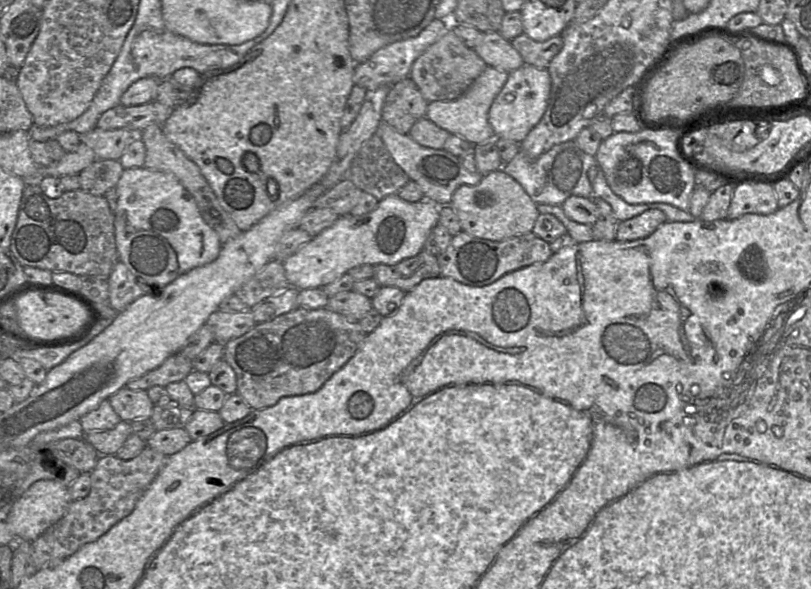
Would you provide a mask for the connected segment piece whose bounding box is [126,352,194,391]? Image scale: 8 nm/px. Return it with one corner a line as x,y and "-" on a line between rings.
178,352
168,357
154,370
131,380
126,387
131,390
145,391
153,386
166,387
170,383
183,381
193,370
193,360

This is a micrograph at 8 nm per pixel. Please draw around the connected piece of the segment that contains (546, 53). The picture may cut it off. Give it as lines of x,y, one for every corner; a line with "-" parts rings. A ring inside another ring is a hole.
522,33
511,40
511,43
522,56
525,65
545,69
563,47
563,39
560,35
537,42

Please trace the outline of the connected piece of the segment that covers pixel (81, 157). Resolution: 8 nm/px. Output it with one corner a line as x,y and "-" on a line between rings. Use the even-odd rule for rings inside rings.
80,143
77,150
66,152
59,161
42,167
42,176
61,178
66,175
79,174
96,160
94,150
88,145

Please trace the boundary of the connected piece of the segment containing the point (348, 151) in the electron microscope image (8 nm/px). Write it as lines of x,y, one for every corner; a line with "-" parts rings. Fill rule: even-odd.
381,86
366,92
362,107
353,123
339,137
336,157
321,183
327,190
346,177
353,158
362,143
377,133
382,122
382,108
391,86

